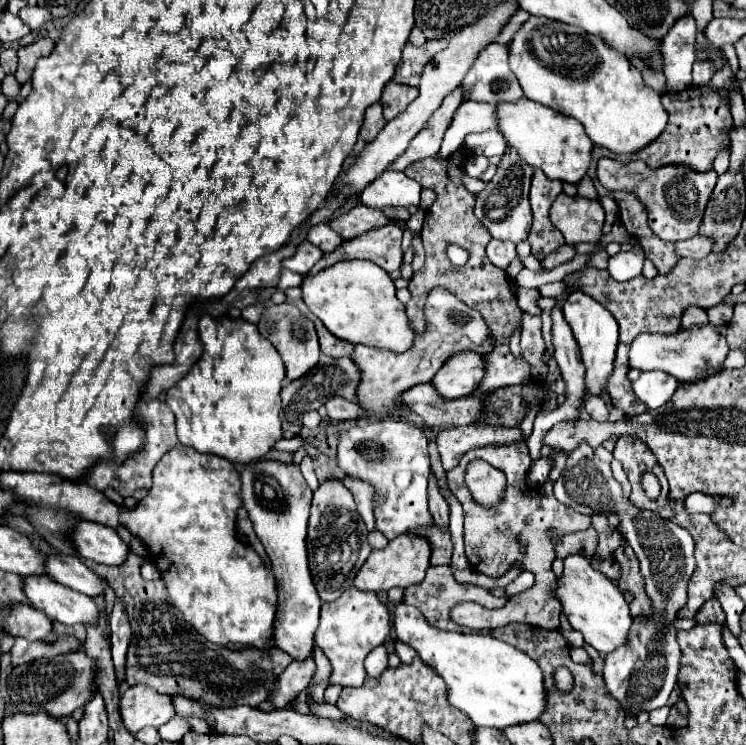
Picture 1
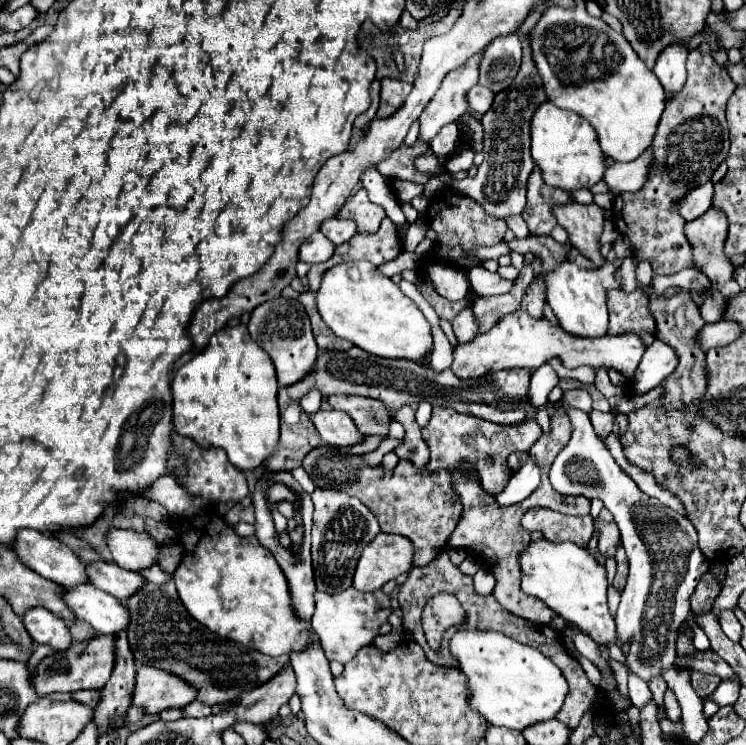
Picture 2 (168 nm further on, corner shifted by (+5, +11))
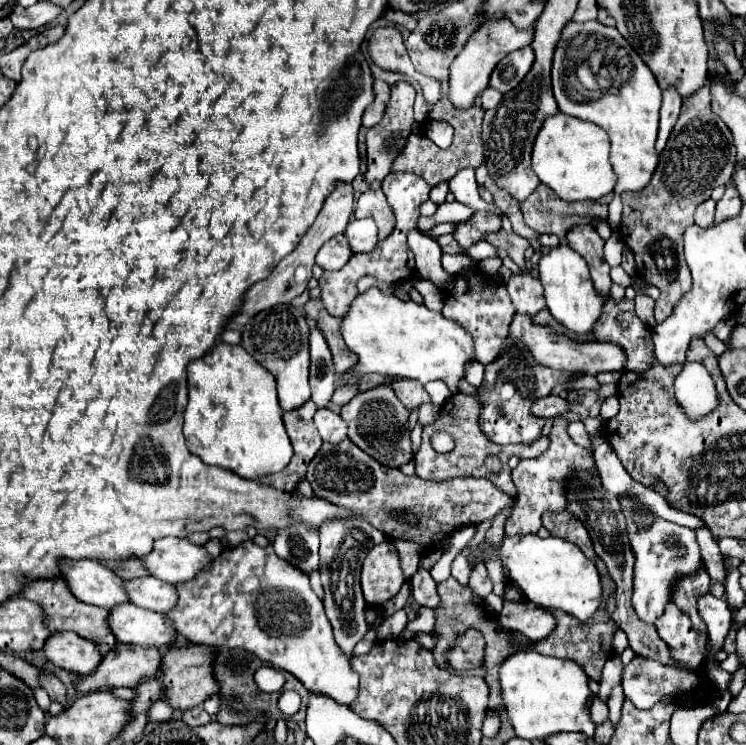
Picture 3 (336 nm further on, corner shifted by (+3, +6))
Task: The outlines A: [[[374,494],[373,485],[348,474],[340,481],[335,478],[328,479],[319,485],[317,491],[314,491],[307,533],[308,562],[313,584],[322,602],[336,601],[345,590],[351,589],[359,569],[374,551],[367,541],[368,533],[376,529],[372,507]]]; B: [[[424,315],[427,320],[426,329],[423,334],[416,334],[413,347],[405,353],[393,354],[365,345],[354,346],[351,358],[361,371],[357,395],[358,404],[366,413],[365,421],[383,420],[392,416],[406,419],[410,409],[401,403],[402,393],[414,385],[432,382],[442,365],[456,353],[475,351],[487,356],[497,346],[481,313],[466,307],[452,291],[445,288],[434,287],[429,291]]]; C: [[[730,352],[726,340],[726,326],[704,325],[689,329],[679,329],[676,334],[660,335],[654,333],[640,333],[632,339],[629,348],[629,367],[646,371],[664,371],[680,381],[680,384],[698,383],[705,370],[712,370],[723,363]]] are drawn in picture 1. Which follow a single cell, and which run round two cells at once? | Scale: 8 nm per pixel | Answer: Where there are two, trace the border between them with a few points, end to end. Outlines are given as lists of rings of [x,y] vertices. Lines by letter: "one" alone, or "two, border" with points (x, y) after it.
A: two, border (340, 481), (351, 493), (357, 512), (369, 531)
B: one
C: one

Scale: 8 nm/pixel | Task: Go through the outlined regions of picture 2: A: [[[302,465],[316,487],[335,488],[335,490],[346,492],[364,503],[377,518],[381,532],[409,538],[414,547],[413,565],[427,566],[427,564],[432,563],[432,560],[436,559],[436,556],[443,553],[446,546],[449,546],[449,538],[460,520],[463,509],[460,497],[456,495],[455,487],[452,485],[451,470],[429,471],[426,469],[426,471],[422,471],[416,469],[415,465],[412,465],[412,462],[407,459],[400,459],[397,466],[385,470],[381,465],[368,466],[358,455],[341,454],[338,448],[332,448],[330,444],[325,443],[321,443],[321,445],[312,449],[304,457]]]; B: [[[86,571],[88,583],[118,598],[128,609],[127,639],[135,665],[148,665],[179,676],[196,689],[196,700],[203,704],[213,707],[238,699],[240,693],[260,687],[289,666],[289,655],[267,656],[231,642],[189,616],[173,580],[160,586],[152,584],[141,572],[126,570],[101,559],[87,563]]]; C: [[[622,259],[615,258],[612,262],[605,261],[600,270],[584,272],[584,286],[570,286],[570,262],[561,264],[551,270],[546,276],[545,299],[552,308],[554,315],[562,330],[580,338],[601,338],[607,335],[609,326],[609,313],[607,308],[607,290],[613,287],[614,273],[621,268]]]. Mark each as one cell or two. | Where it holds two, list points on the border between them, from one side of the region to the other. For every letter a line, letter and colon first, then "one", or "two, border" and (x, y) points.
A: one
B: two, border (144, 578), (143, 584), (122, 601)
C: one

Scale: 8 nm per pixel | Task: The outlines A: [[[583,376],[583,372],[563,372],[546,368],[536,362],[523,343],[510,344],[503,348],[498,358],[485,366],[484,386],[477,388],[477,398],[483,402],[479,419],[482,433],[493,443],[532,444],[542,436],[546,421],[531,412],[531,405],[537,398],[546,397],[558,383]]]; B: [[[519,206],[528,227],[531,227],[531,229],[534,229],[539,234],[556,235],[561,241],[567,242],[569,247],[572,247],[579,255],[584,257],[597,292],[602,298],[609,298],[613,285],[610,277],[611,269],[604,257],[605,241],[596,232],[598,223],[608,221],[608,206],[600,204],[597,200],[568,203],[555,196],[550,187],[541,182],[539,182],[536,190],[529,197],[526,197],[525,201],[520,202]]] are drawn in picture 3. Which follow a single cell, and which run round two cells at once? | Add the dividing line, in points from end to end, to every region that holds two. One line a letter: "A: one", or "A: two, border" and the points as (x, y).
A: one
B: two, border (595, 228), (590, 224), (574, 226), (565, 235), (564, 240)

